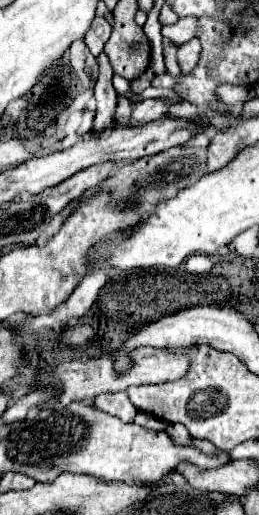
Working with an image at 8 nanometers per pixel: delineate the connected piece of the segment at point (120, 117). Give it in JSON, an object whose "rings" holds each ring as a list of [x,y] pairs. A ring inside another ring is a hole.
{"rings":[[[119,95],[118,106],[115,112],[115,118],[120,126],[127,125],[129,123],[131,115],[131,103],[125,97]]]}

